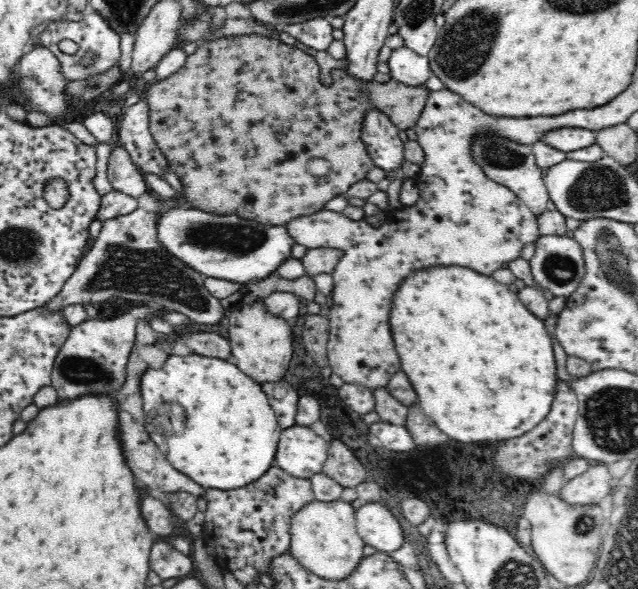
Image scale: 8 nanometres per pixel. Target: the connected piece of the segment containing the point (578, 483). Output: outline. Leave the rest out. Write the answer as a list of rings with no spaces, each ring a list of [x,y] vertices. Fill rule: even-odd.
[[[592,462],[585,473],[565,481],[564,486],[558,493],[558,498],[565,501],[565,504],[569,504],[569,506],[600,505],[603,499],[611,496],[609,481],[611,481],[611,475],[606,464]]]

